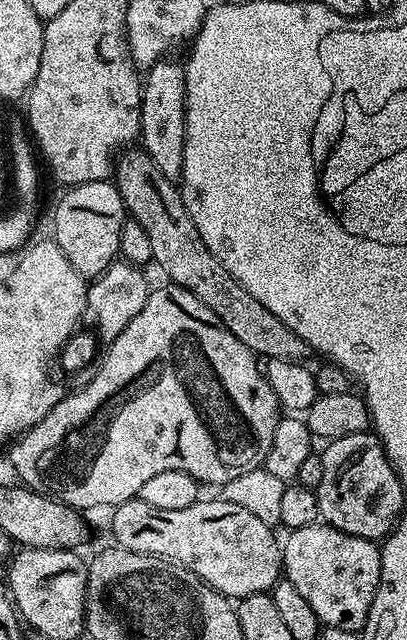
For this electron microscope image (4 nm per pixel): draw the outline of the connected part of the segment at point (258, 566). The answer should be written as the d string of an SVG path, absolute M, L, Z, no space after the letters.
M137 496L115 507L111 514L112 534L119 549L169 558L194 572L229 600L267 594L281 581L282 546L272 535L273 527L239 504L201 500L190 504L190 508L170 512L154 508Z

